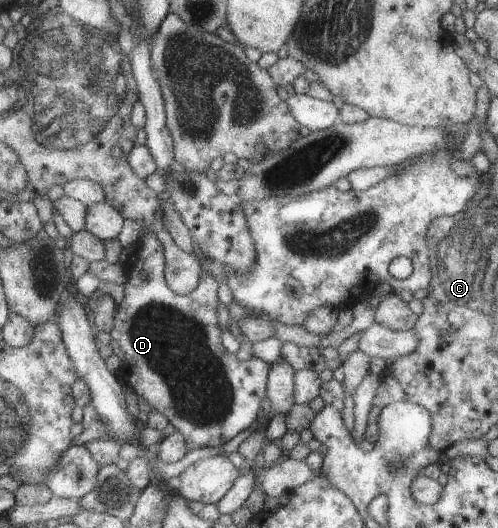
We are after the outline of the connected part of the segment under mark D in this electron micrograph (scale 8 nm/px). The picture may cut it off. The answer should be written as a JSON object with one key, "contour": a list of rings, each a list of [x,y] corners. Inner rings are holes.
{"contour":[[[144,232],[142,239],[135,248],[135,252],[131,254],[132,260],[129,260],[122,269],[122,274],[125,276],[124,284],[124,298],[122,302],[117,306],[117,316],[115,316],[115,328],[109,332],[112,337],[109,344],[114,350],[114,354],[120,358],[121,365],[117,370],[117,375],[121,377],[121,381],[132,388],[132,391],[137,395],[143,397],[147,403],[153,406],[153,411],[156,410],[160,414],[166,415],[171,420],[172,428],[178,429],[182,434],[185,434],[187,442],[189,442],[189,448],[216,448],[221,447],[223,444],[227,444],[229,440],[233,440],[239,432],[243,432],[245,428],[249,428],[253,422],[258,418],[261,411],[261,404],[263,404],[263,398],[268,394],[269,374],[271,371],[271,365],[267,364],[265,360],[260,360],[255,356],[249,361],[241,361],[237,356],[227,348],[225,348],[222,341],[222,328],[219,325],[219,314],[217,308],[221,303],[219,292],[220,284],[215,280],[215,276],[207,270],[202,272],[202,280],[199,287],[191,294],[180,294],[174,292],[168,284],[166,278],[166,256],[165,246],[160,242],[160,239],[153,233]]]}

